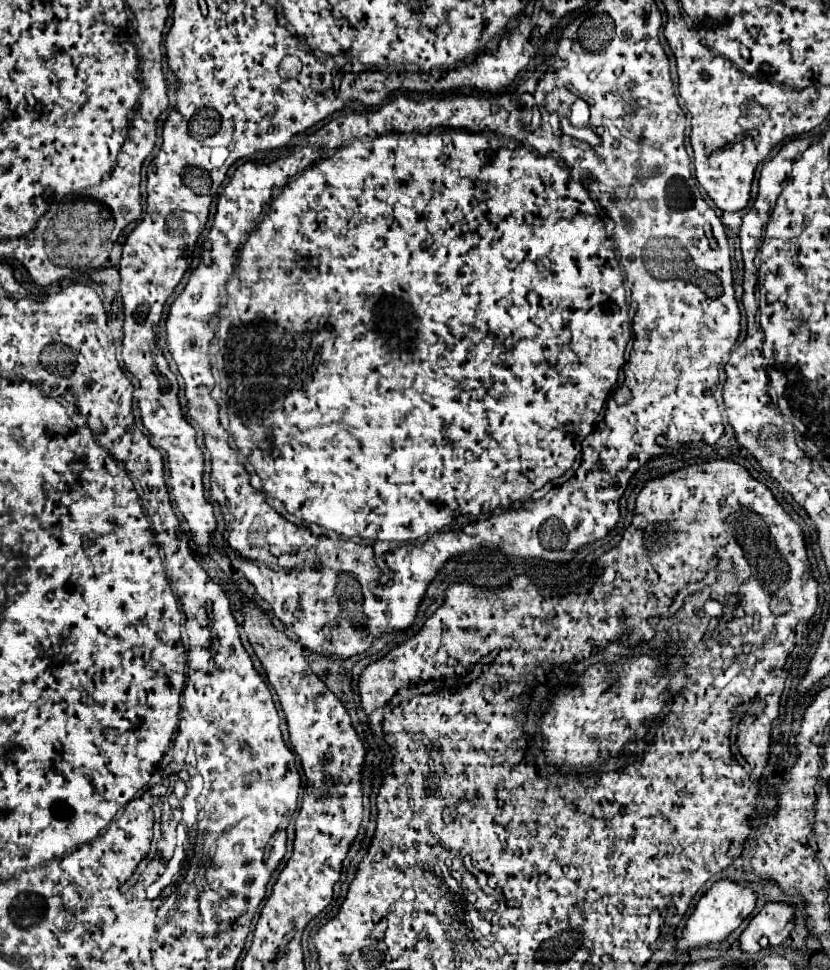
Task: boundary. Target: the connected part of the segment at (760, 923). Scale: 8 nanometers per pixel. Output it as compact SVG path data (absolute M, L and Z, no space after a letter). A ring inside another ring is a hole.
M766 903L748 927L740 935L740 947L748 953L760 951L760 937L766 937L770 945L780 945L790 937L794 929L794 905L790 903Z

